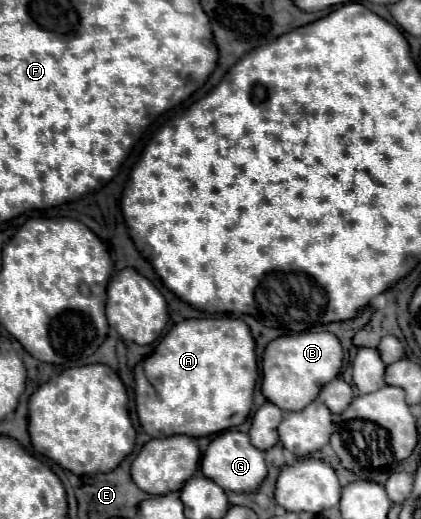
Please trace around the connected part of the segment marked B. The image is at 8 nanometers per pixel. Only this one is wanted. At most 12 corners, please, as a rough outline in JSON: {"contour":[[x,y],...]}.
{"contour":[[333,333],[277,337],[263,353],[261,393],[305,409],[339,375]]}

